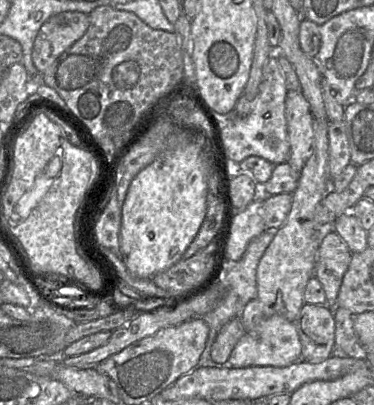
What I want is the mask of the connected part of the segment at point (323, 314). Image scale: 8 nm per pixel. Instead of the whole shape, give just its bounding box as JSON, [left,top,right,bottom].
[295,304,334,364]

